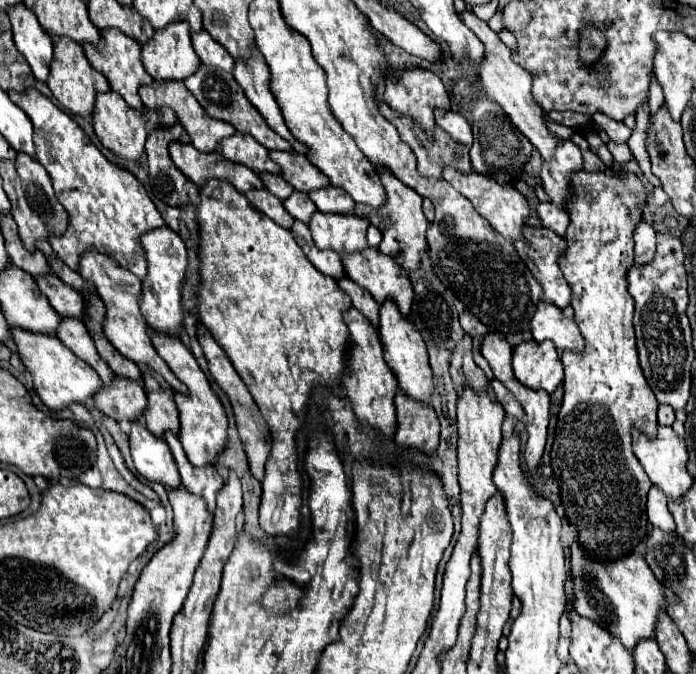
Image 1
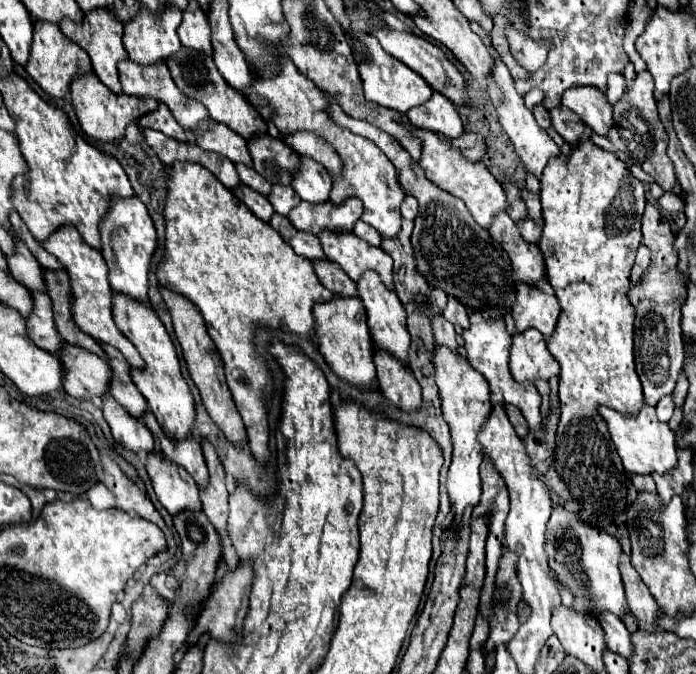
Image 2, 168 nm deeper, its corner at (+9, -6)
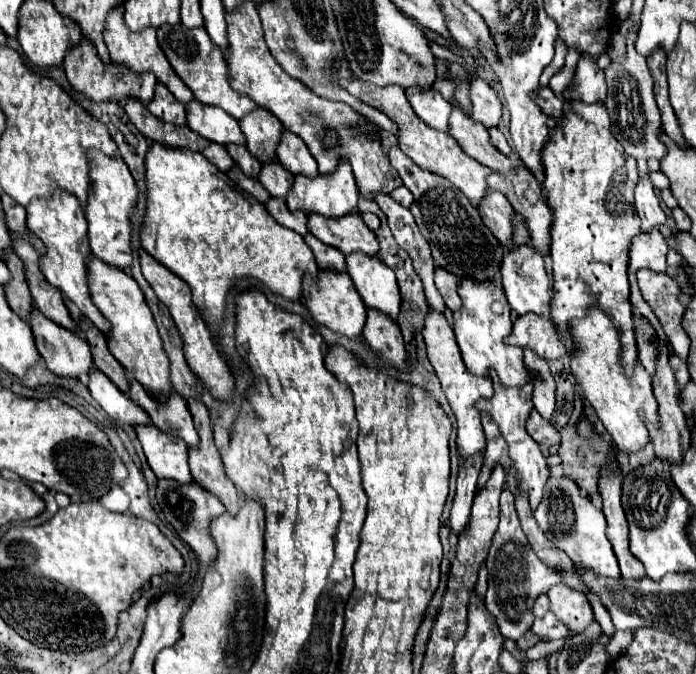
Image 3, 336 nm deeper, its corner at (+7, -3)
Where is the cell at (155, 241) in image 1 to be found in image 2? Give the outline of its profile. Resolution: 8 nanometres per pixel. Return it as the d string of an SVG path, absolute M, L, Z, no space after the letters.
M133 196L133 200L115 200L113 210L109 210L109 216L105 216L105 224L101 224L101 236L103 258L109 264L111 288L129 296L131 300L149 304L149 268L157 250L157 232L143 202L137 196Z

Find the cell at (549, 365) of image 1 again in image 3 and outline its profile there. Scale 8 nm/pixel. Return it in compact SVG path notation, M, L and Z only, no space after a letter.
M527 313L519 315L513 323L513 333L509 343L519 347L531 347L537 355L545 359L567 359L567 349L561 335L555 331L555 323L543 315Z

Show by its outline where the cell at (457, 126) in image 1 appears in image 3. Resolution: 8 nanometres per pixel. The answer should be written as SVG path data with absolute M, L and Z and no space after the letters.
M409 87L405 89L407 99L413 107L413 111L433 129L445 131L447 129L447 121L449 121L449 113L451 113L451 105L449 101L443 99L443 95L439 91L435 91L433 87Z

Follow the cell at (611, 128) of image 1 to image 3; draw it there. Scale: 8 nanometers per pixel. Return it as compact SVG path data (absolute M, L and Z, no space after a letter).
M581 55L577 69L575 69L575 77L573 77L573 89L567 89L563 93L563 97L569 99L581 99L585 103L597 103L597 101L605 101L607 97L607 85L605 85L605 73L599 69L599 65L595 61L591 61L591 57Z

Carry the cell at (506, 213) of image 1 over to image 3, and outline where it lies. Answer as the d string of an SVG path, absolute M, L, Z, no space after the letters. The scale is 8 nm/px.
M341 79L339 85L343 85L343 89L347 89L351 95L363 99L367 105L383 111L397 125L397 145L399 145L399 149L407 157L411 157L421 169L427 169L427 171L437 173L437 175L443 175L455 187L459 187L473 205L479 205L479 201L487 193L487 175L491 175L491 169L487 169L485 165L477 163L473 157L463 153L463 149L459 149L459 145L455 143L453 137L449 137L447 133L431 129L429 125L425 125L415 115L415 111L411 109L403 87L399 87L399 85L377 87L377 85L371 85L371 83L363 83L359 79Z

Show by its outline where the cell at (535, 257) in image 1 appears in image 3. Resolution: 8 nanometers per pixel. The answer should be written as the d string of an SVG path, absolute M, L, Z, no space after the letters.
M489 189L483 201L479 203L477 211L487 225L487 229L503 243L511 243L511 215L513 209L509 209L509 201L503 197L503 193Z

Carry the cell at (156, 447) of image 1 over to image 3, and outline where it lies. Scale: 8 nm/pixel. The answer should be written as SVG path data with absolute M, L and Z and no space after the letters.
M99 369L89 371L89 393L91 397L115 419L121 423L137 425L137 423L149 423L147 413L135 405L123 391L119 391Z

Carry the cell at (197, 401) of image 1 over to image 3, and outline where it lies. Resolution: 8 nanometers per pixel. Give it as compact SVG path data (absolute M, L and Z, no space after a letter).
M91 255L91 259L87 259L87 285L93 305L111 325L111 333L105 335L107 349L111 351L111 355L117 357L129 377L137 379L151 395L165 397L171 391L169 359L161 347L153 315L135 279L123 269L115 269L113 265L107 265L95 255Z

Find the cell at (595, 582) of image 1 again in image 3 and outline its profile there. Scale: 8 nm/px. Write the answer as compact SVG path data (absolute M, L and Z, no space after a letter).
M549 477L547 485L543 489L543 499L539 503L539 507L533 511L539 527L545 531L545 535L549 537L549 541L565 551L573 563L583 563L585 567L591 567L597 575L605 575L605 577L615 577L619 579L619 565L617 565L617 557L613 553L613 547L605 535L605 515L601 513L601 509L595 507L595 503L591 501L591 497L581 495L581 489L577 487L575 481L567 479L567 477Z

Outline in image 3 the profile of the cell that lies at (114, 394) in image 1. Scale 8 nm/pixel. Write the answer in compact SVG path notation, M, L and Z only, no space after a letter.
M35 305L31 307L29 325L33 329L37 351L49 371L61 377L79 377L81 373L89 373L93 361L85 339L47 319Z

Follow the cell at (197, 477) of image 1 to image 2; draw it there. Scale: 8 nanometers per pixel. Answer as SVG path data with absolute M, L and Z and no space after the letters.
M149 412L149 416L145 416L143 422L151 430L155 440L159 442L161 454L169 462L183 466L193 476L193 480L199 484L199 488L205 488L209 484L209 472L207 472L203 452L201 452L201 444L197 440L185 440L185 444L173 444L173 440L163 436L161 426L157 424L157 420L155 420L155 416L151 412Z

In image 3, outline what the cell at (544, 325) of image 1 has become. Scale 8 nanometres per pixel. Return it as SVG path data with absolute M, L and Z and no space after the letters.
M519 245L513 251L509 251L507 255L503 255L501 277L503 277L503 287L505 287L505 293L507 293L509 305L519 315L525 315L525 313L541 315L545 305L551 303L551 293L553 293L551 281L549 281L547 271L545 271L545 261L535 247Z

